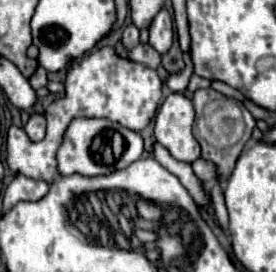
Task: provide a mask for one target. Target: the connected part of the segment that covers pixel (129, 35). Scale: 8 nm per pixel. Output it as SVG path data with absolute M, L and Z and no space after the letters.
M130 25L130 27L126 27L124 29L124 33L122 33L122 45L130 51L132 47L136 47L140 41L138 41L138 29L134 27L134 25Z

